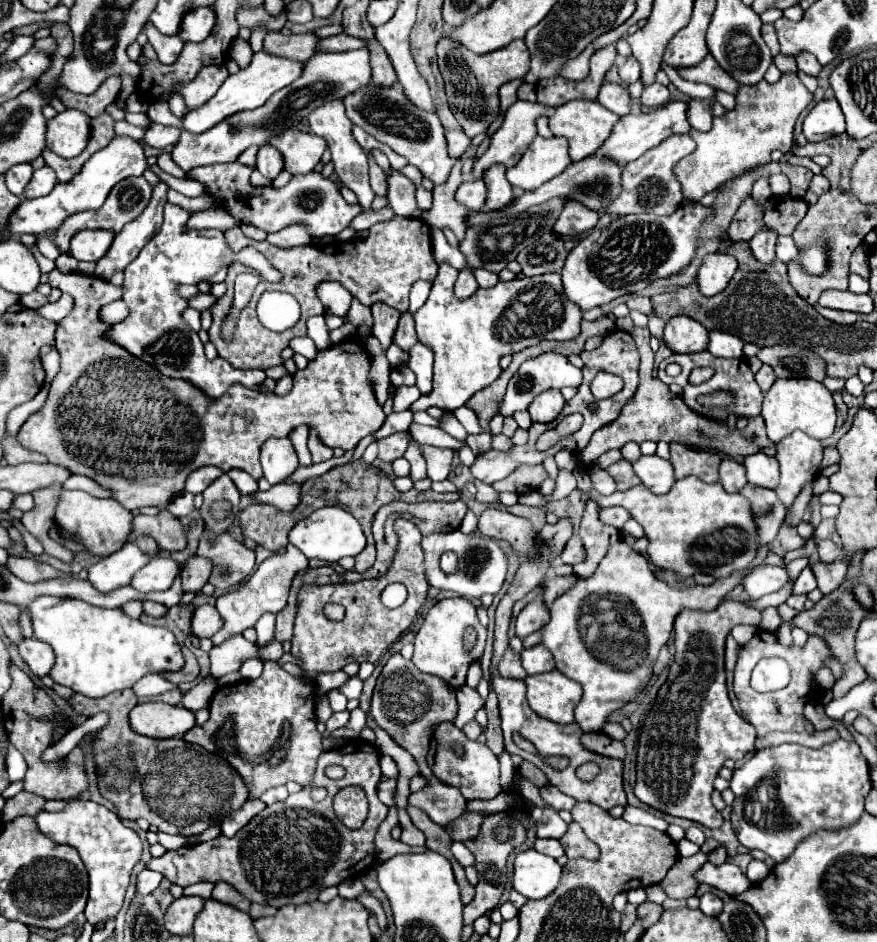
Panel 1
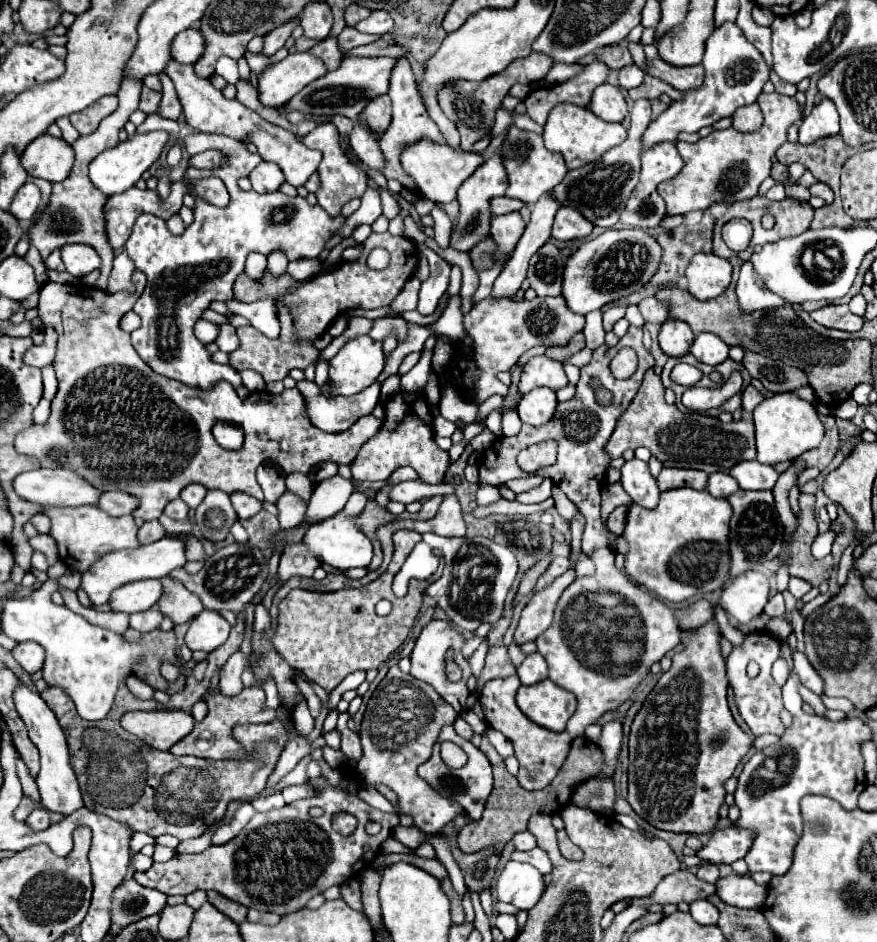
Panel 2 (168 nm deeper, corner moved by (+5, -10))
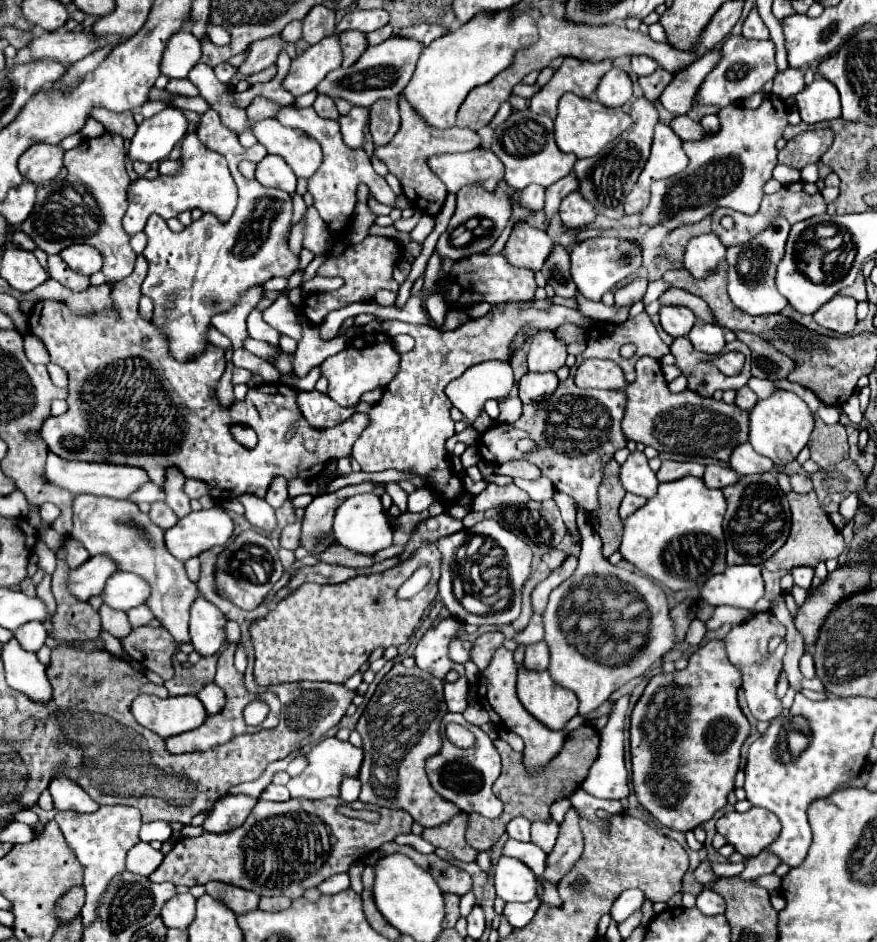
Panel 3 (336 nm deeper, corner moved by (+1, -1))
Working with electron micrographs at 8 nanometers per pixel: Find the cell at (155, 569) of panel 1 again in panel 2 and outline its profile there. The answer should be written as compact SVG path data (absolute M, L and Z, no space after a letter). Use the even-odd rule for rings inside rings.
M138 580L116 588L110 594L108 606L114 612L126 612L126 614L144 612L158 602L160 594L162 594L162 586L158 580Z

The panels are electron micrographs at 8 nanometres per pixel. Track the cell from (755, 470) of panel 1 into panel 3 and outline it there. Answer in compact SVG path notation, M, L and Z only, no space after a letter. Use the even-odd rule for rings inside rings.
M750 443L738 445L730 457L730 467L738 475L752 475L752 473L766 473L774 465L764 455L758 455Z

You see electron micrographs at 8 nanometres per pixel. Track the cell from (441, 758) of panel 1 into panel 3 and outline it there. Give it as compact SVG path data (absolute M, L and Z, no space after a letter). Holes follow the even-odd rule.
M446 713L444 719L442 719L442 725L448 725L448 723L460 723L464 725L466 729L470 729L476 737L476 743L472 749L458 749L454 747L446 735L442 735L442 749L440 753L428 757L426 761L426 773L428 773L428 779L434 787L436 793L440 793L444 799L452 801L454 805L458 805L460 811L464 813L480 813L482 817L498 817L502 813L502 801L494 797L492 793L492 783L498 779L500 775L500 755L496 751L496 747L492 745L492 739L476 725L468 723L462 713Z

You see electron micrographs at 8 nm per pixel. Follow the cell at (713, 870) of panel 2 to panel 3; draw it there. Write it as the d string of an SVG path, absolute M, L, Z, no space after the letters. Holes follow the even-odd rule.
M702 861L698 865L698 869L694 871L694 877L696 877L696 881L700 881L704 885L710 885L710 883L716 881L716 875L714 875L714 871L712 871L712 867L710 867L708 861Z

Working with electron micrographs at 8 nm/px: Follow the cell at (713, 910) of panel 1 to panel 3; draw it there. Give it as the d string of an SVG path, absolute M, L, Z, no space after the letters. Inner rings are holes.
M704 889L698 897L696 897L696 907L704 913L704 915L718 915L718 913L724 913L726 905L724 905L724 899L714 893L712 889Z

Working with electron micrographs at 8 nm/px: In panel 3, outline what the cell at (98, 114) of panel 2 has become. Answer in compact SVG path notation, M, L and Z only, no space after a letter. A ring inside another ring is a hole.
M96 107L96 109L92 109L90 117L100 121L108 131L122 135L124 139L132 139L132 135L136 133L136 123L134 123L132 113L112 113L110 109Z

